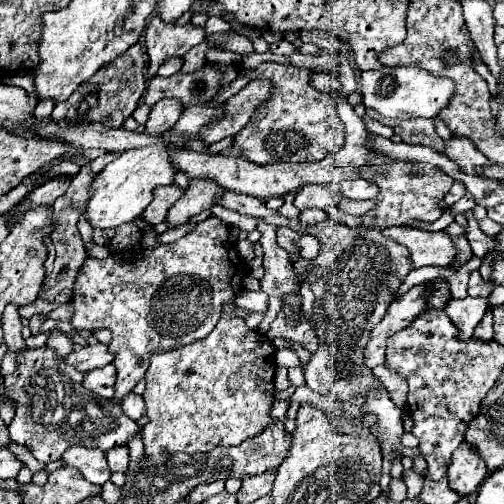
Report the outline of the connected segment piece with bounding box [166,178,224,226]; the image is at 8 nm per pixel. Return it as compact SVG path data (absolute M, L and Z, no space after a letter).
M192 178L190 186L186 188L186 194L170 208L166 220L172 226L186 224L190 216L200 214L202 210L208 210L214 204L218 204L222 192L224 188L210 178Z

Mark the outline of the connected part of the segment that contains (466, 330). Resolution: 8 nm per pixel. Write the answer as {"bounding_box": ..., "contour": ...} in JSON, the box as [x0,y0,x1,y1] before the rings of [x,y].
{"bounding_box":[444,298,488,340],"contour":[[[464,298],[464,300],[448,300],[444,312],[450,316],[452,324],[460,330],[460,340],[470,340],[476,324],[482,320],[484,312],[488,310],[488,298]]]}

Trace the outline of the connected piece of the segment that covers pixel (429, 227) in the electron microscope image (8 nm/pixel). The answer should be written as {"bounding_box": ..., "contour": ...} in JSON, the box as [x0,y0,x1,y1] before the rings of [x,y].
{"bounding_box":[411,212,455,231],"contour":[[[443,212],[442,216],[433,223],[420,222],[413,220],[411,226],[426,231],[441,231],[447,228],[452,222],[454,222],[455,216],[450,212]]]}

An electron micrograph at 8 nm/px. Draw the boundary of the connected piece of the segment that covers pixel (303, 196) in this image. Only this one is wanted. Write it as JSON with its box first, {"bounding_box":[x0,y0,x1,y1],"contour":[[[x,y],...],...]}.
{"bounding_box":[294,186,334,210],"contour":[[[302,186],[296,194],[296,200],[294,200],[294,206],[298,210],[306,210],[306,208],[328,208],[334,204],[334,198],[330,194],[330,190],[326,186]]]}

